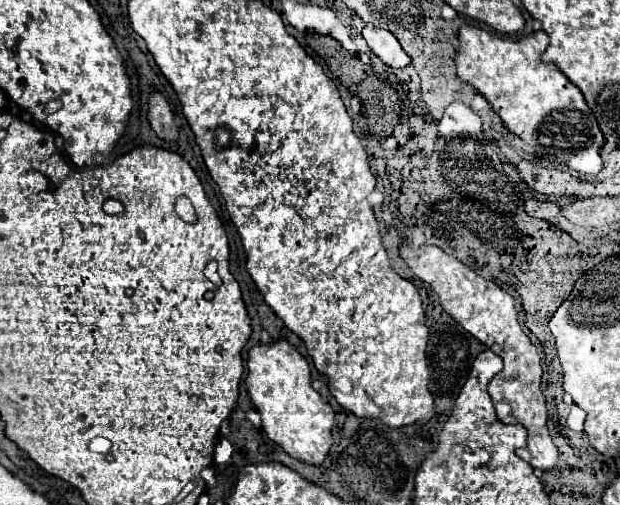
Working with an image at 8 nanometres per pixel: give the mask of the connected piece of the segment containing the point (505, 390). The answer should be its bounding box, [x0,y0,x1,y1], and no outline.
[400,244,558,472]

